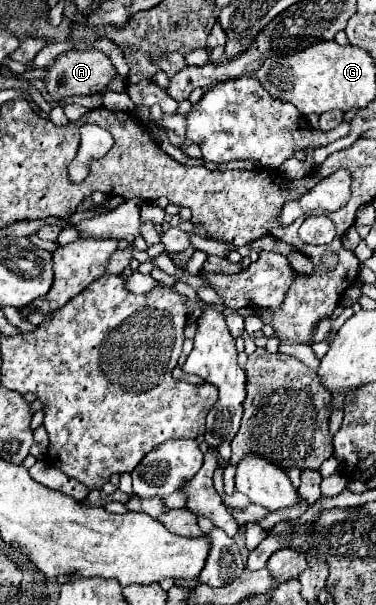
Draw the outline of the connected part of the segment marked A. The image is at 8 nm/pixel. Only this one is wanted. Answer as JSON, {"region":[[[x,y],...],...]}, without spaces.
{"region":[[[85,50],[85,52],[63,52],[57,56],[57,62],[53,66],[49,66],[49,72],[47,72],[47,78],[45,78],[45,84],[47,84],[47,90],[53,98],[61,100],[65,96],[73,96],[73,94],[81,94],[81,96],[87,96],[87,94],[97,94],[101,92],[113,78],[117,76],[117,70],[111,62],[111,58],[101,52],[101,50]]]}

